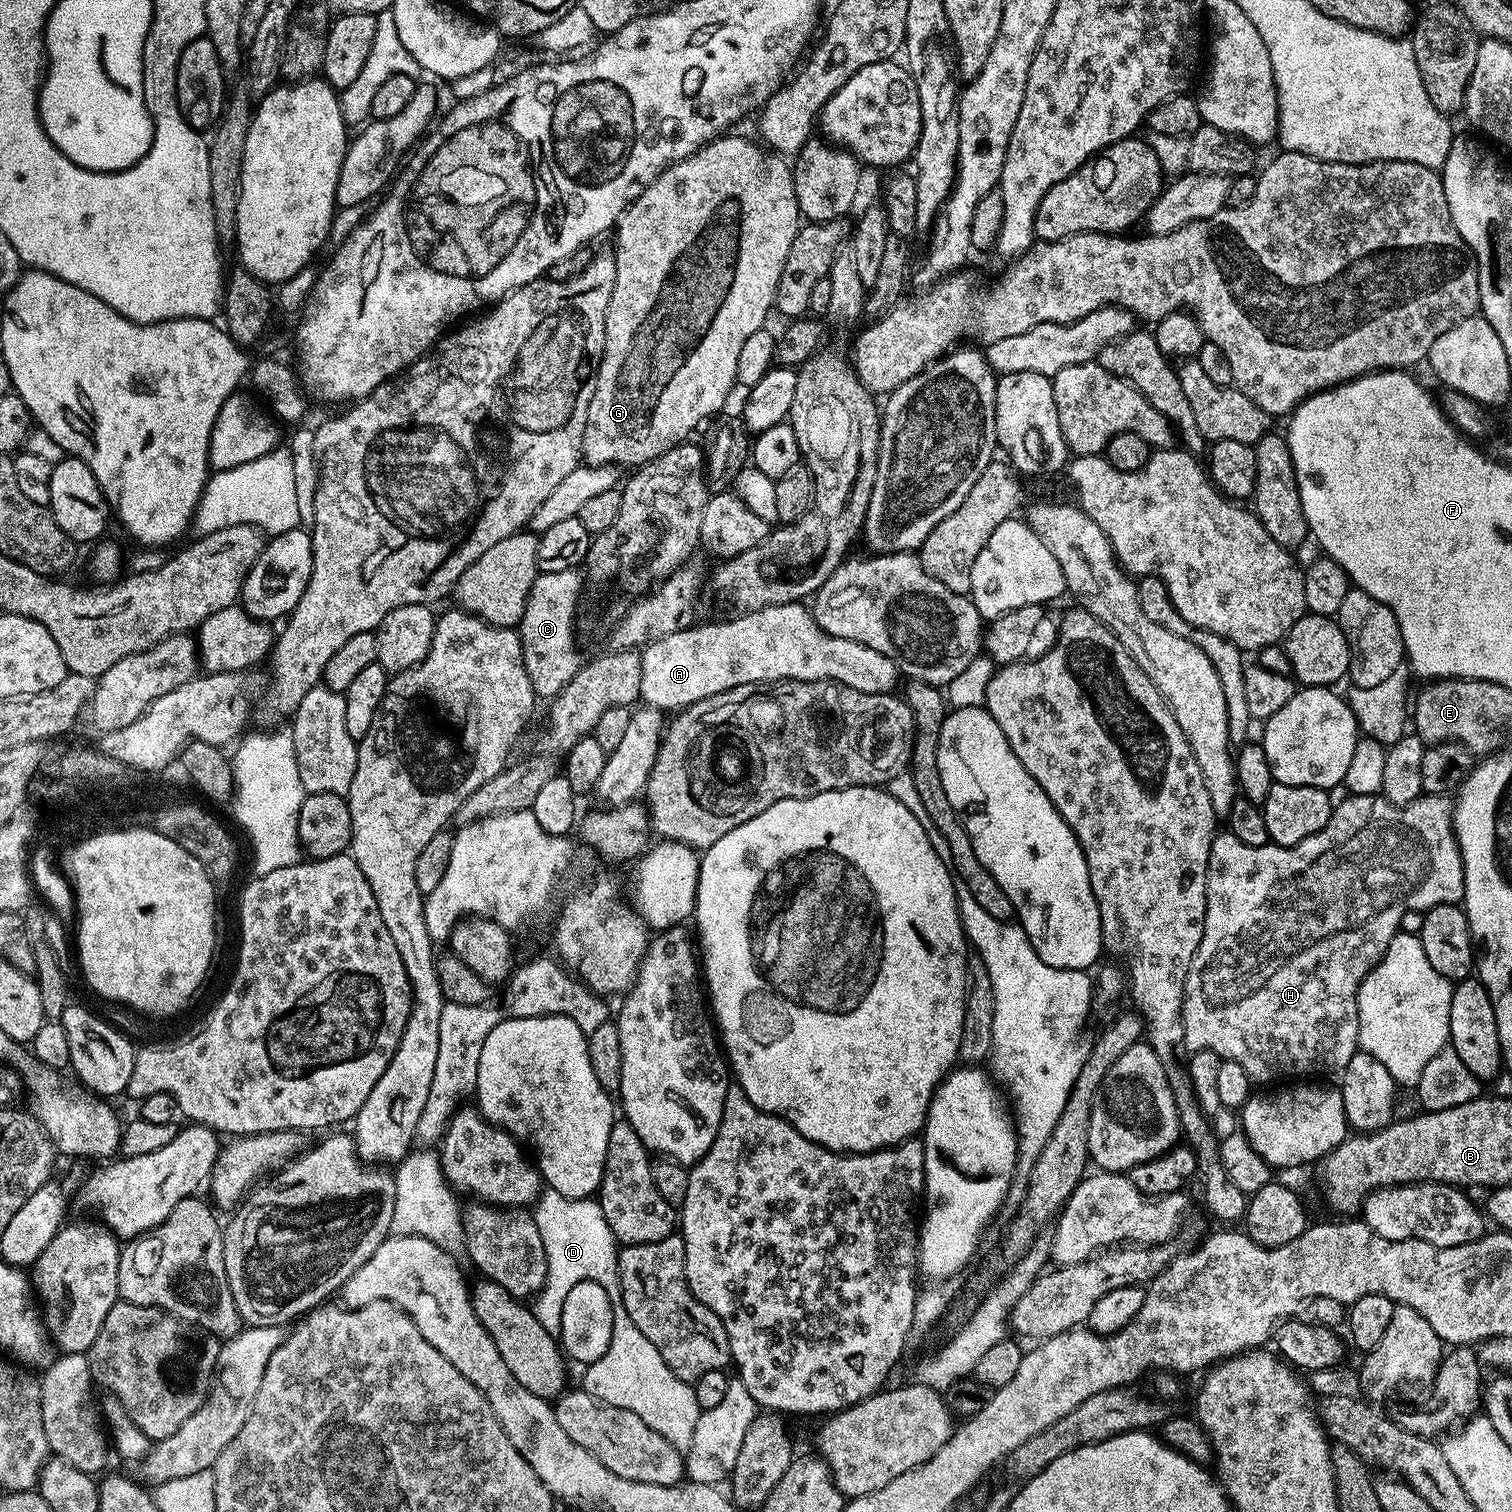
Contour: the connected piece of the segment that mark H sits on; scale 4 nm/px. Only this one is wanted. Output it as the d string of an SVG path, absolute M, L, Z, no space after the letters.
M1348 794L1345 795L1341 804L1337 804L1333 807L1330 822L1326 822L1326 826L1322 830L1318 830L1318 834L1314 834L1310 838L1306 838L1302 842L1298 842L1294 846L1285 849L1271 842L1262 846L1248 846L1245 842L1240 841L1232 831L1217 831L1216 835L1212 838L1208 869L1206 870L1206 914L1204 915L1202 942L1198 942L1198 950L1194 954L1194 962L1190 962L1190 970L1186 974L1184 1005L1182 1006L1182 1022L1184 1023L1183 1047L1185 1049L1188 1047L1187 1051L1189 1053L1210 1050L1211 1052L1219 1054L1223 1059L1238 1062L1238 1066L1242 1066L1242 1070L1246 1070L1246 1074L1253 1082L1260 1082L1260 1080L1276 1080L1279 1076L1292 1076L1288 1078L1320 1078L1316 1076L1324 1076L1327 1072L1335 1072L1335 1074L1342 1073L1345 1066L1350 1062L1351 1056L1356 1053L1360 1043L1360 1039L1358 1038L1358 1002L1356 1001L1356 995L1360 989L1360 984L1366 978L1366 974L1370 974L1370 970L1386 954L1390 942L1396 937L1396 933L1400 931L1402 916L1406 914L1407 911L1425 913L1429 908L1433 908L1439 904L1460 904L1464 899L1464 867L1462 866L1460 847L1456 841L1456 832L1452 829L1453 807L1453 801L1449 799L1447 795L1430 796L1421 794L1414 802L1403 805L1391 804L1382 794L1374 796L1354 796Z

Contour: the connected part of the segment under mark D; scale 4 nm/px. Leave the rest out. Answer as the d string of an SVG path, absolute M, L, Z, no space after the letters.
M551 1190L541 1191L535 1205L536 1225L542 1234L548 1269L544 1289L534 1297L534 1311L538 1322L550 1333L559 1333L562 1322L562 1302L566 1294L583 1280L598 1282L614 1302L620 1300L618 1274L618 1241L602 1214L599 1199L575 1200Z

